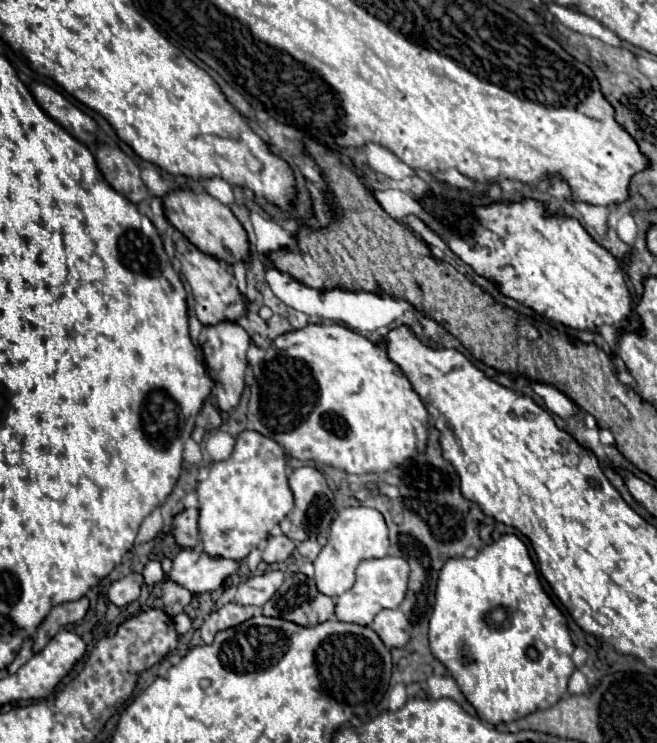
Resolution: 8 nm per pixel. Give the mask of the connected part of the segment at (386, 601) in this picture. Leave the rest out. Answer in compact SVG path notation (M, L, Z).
M399 556L363 560L357 566L355 586L349 592L335 598L337 618L341 622L353 622L353 624L369 626L379 610L399 608L399 604L403 602L405 592L407 592L407 580L409 580L409 564L405 564L405 560L401 560Z

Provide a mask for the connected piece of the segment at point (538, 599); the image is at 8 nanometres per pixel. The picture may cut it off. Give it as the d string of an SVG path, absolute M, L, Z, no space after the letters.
M505 534L485 546L477 558L451 558L439 574L435 608L429 622L431 652L455 676L463 696L489 724L519 720L537 710L551 708L567 692L569 676L575 670L571 654L575 650L565 616L545 594L527 546L515 536Z

